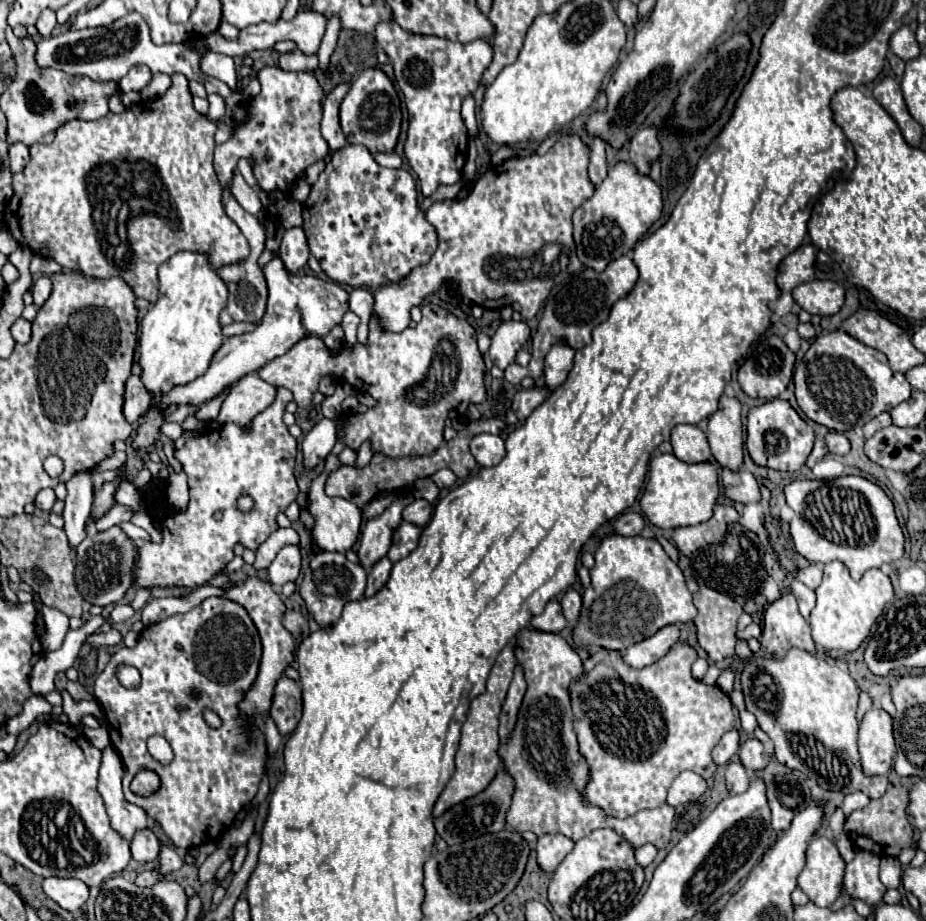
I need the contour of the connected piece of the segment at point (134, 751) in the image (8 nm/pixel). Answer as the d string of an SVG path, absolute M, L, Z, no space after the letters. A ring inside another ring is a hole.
M208 597L188 613L178 613L160 623L144 627L136 647L132 649L120 647L110 657L106 669L96 677L94 697L106 715L110 743L118 751L124 765L124 781L122 781L124 797L128 803L142 807L146 815L152 817L162 827L166 837L176 847L190 851L202 843L218 841L224 835L224 831L232 827L240 809L246 803L250 803L258 791L260 779L266 771L266 763L272 759L272 755L268 755L264 733L256 727L254 719L246 719L240 713L238 703L244 699L246 691L252 689L256 681L260 657L262 657L260 635L246 609L226 597ZM176 643L180 643L184 649L178 651ZM122 663L134 665L142 673L142 683L138 689L124 689L118 683L114 673L116 667ZM202 709L212 709L214 713L218 713L222 719L222 727L220 729L208 727L202 719ZM156 733L164 735L170 741L170 747L174 751L172 763L164 765L148 753L146 739ZM142 767L158 771L162 779L160 791L150 797L138 797L130 791L130 781Z

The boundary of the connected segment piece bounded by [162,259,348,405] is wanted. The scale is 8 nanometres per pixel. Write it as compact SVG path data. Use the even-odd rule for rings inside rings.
M272 259L264 267L264 277L268 281L268 305L266 313L256 325L252 333L244 333L238 337L228 337L222 347L212 357L208 371L196 377L192 383L174 387L164 395L162 405L202 405L214 399L224 387L236 383L248 373L256 373L268 361L284 355L292 345L296 345L304 337L326 337L334 325L338 325L348 311L348 291L338 283L322 281L314 275L296 277L290 275L280 259Z

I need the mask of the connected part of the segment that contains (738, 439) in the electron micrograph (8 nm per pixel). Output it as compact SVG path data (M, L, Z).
M720 397L718 411L708 419L706 437L714 459L722 467L736 471L742 465L744 433L740 419L740 401L736 397Z

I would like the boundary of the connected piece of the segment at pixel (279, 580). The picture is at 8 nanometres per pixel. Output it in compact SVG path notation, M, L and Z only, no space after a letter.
M292 545L284 547L268 567L270 583L284 585L288 581L296 581L300 575L300 565L302 565L302 559L300 559L298 547L292 547Z

